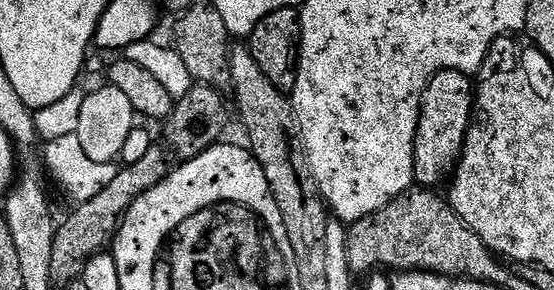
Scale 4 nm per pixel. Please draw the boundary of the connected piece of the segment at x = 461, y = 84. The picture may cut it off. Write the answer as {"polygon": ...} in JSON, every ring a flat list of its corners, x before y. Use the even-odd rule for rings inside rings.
{"polygon":[[445,70,438,72,429,82,423,95,417,134,415,135,415,184,434,189,435,184,450,181,455,175,455,165,463,152,463,143,471,125,471,110,475,106,475,88,472,77,465,72]]}

